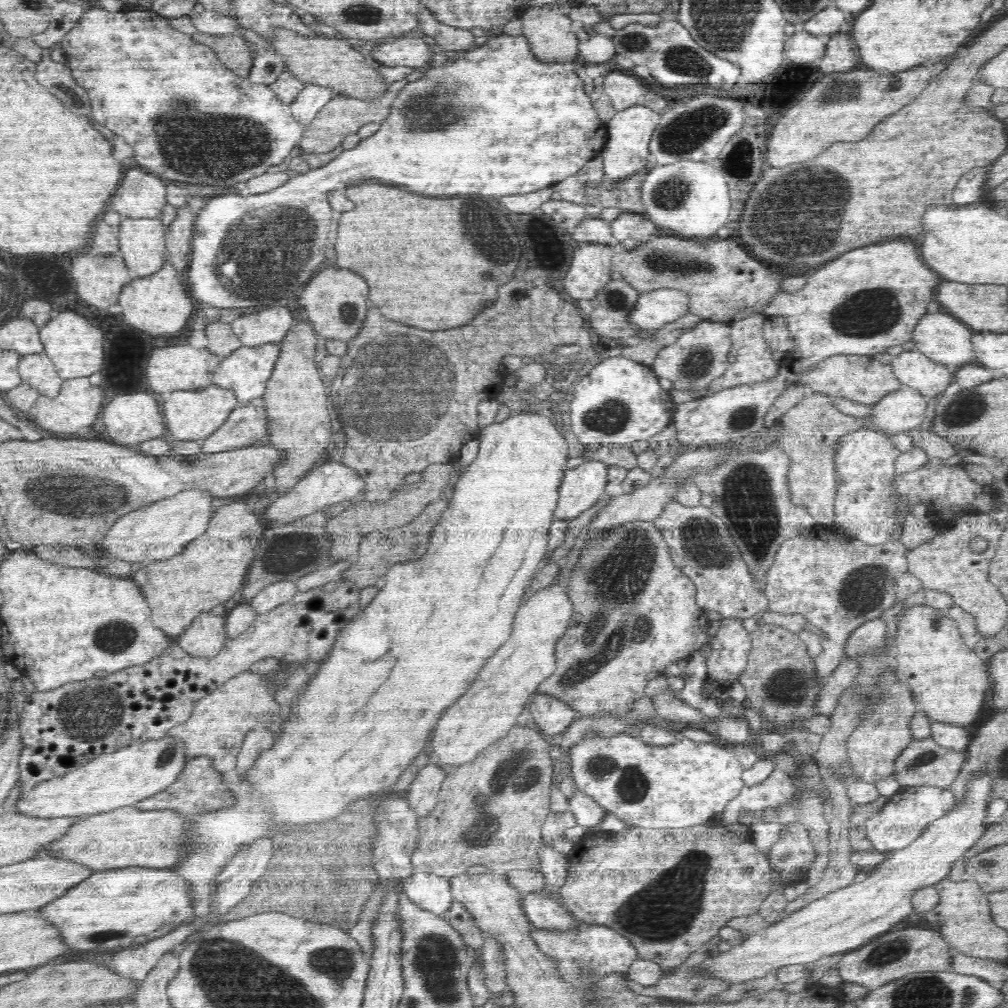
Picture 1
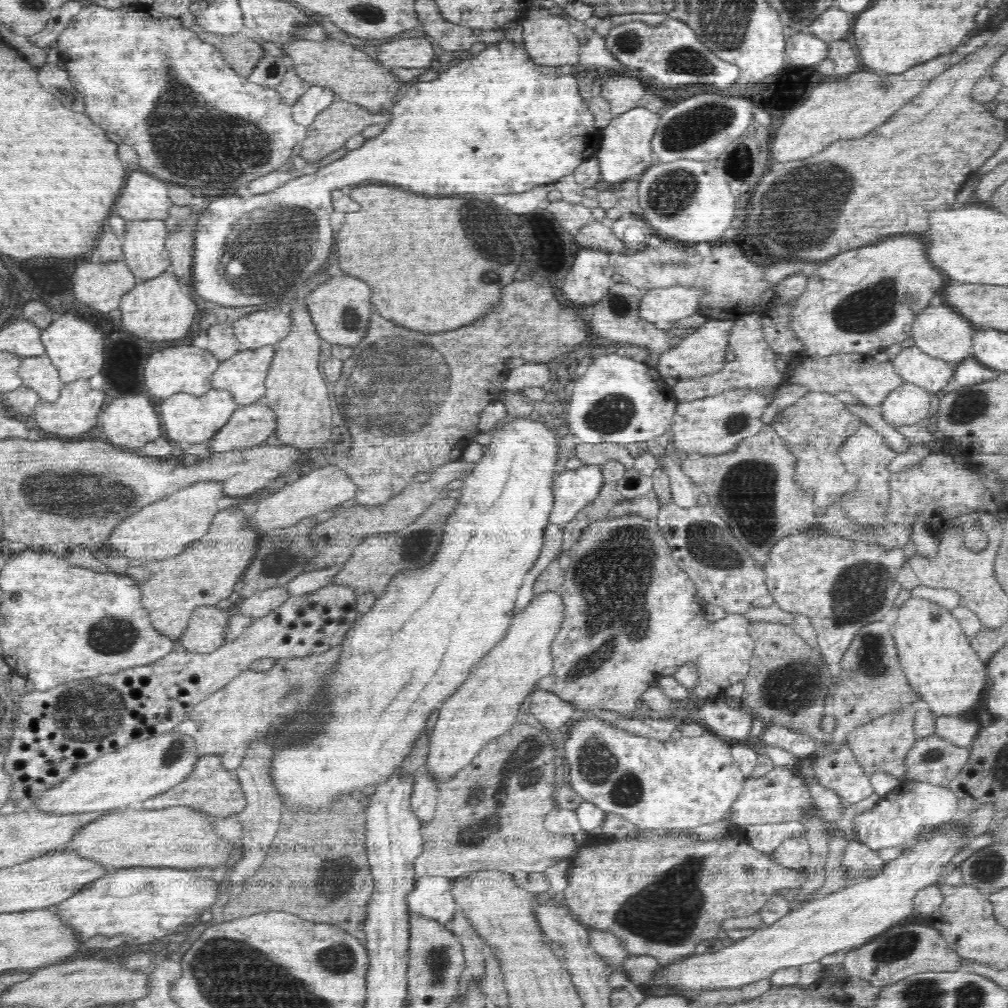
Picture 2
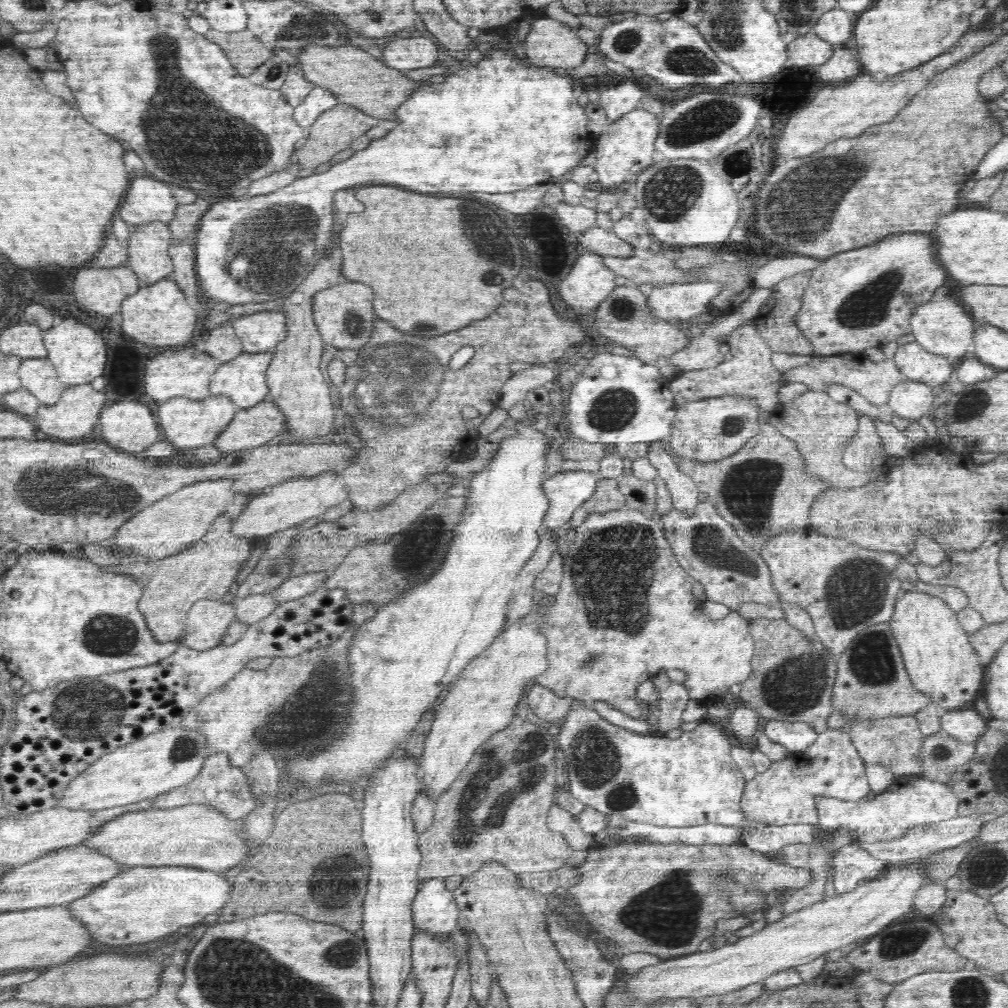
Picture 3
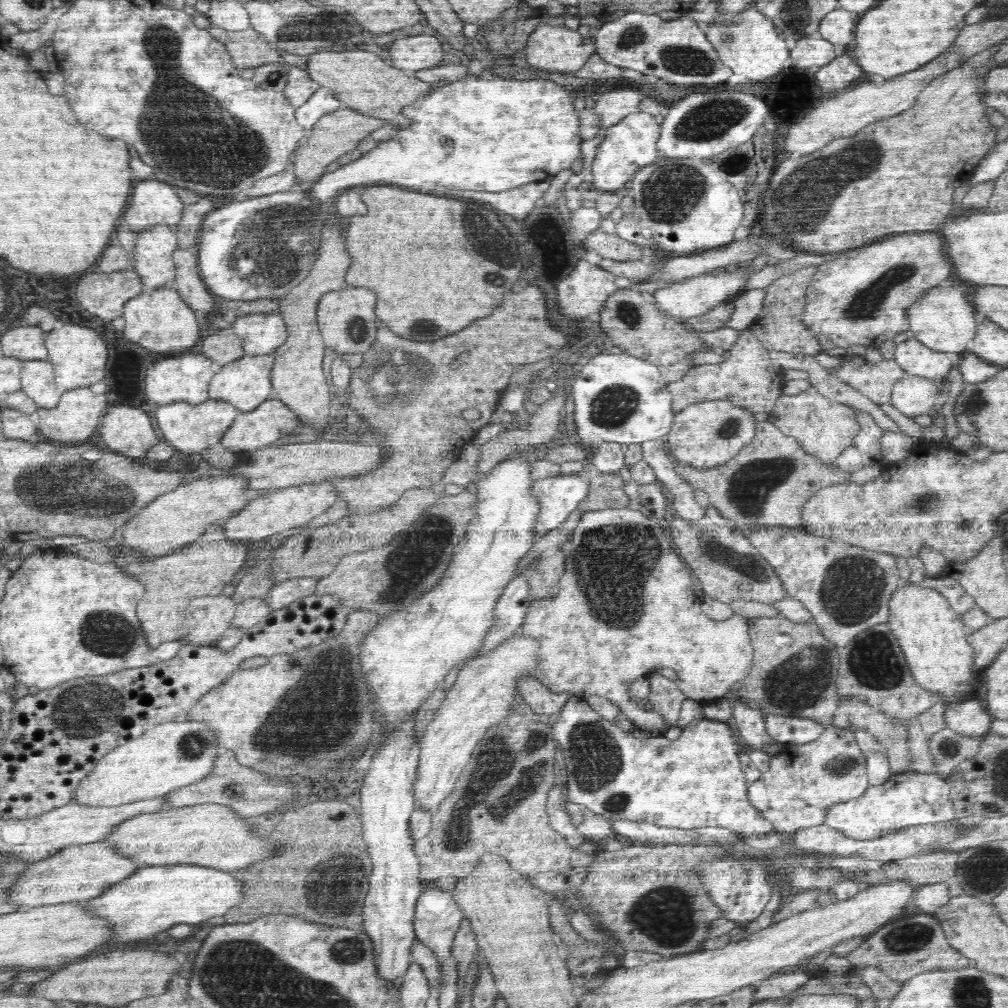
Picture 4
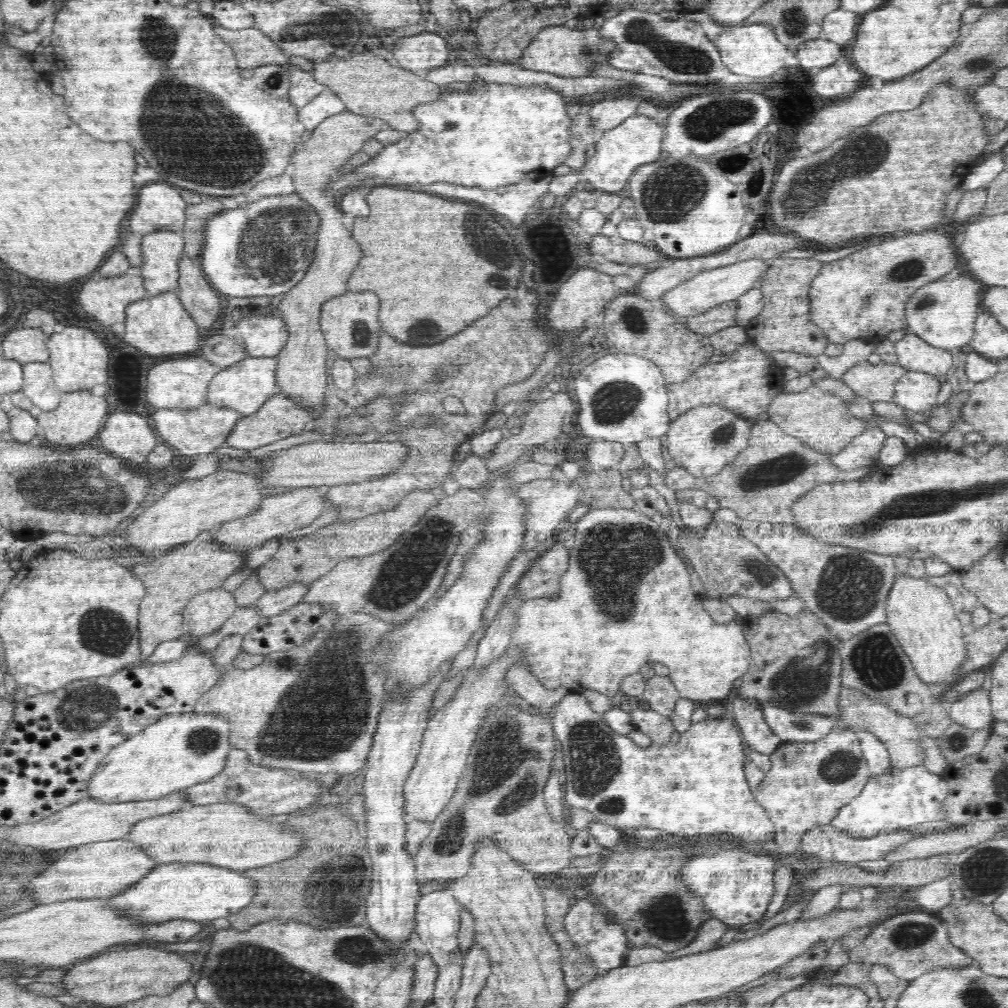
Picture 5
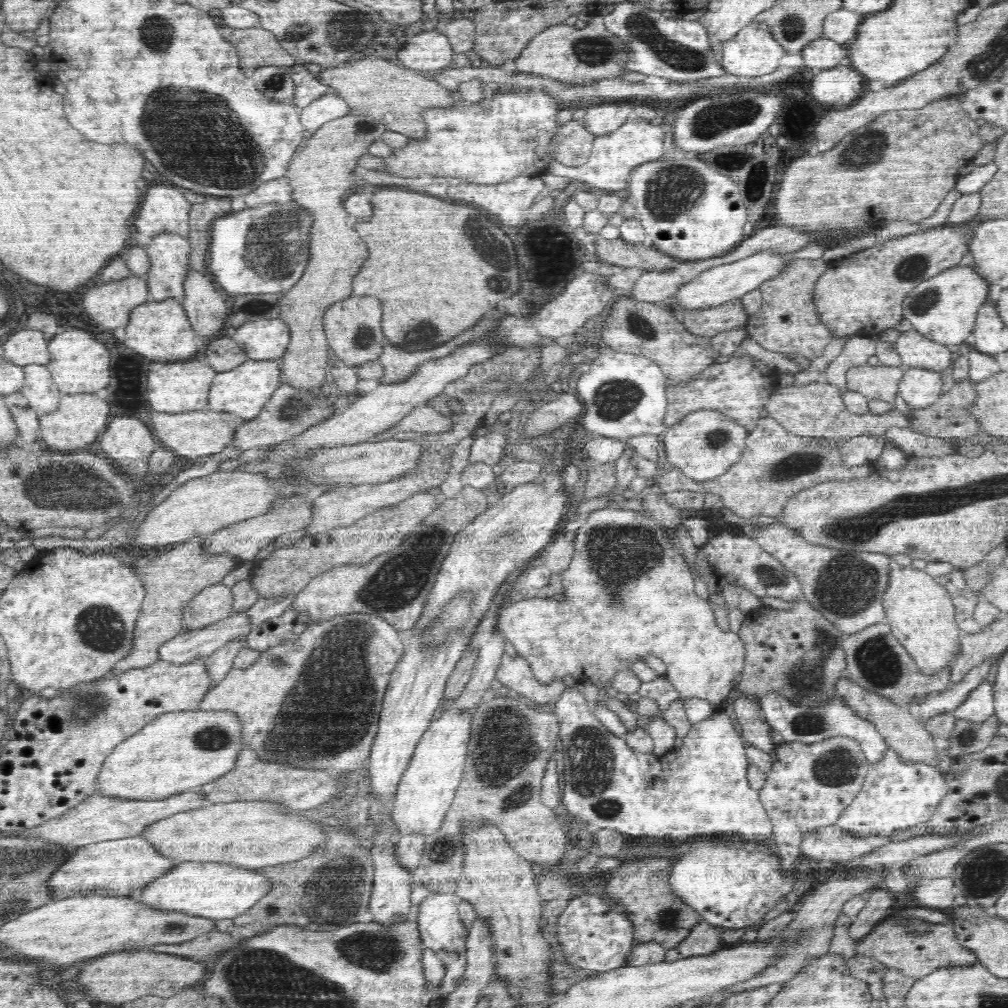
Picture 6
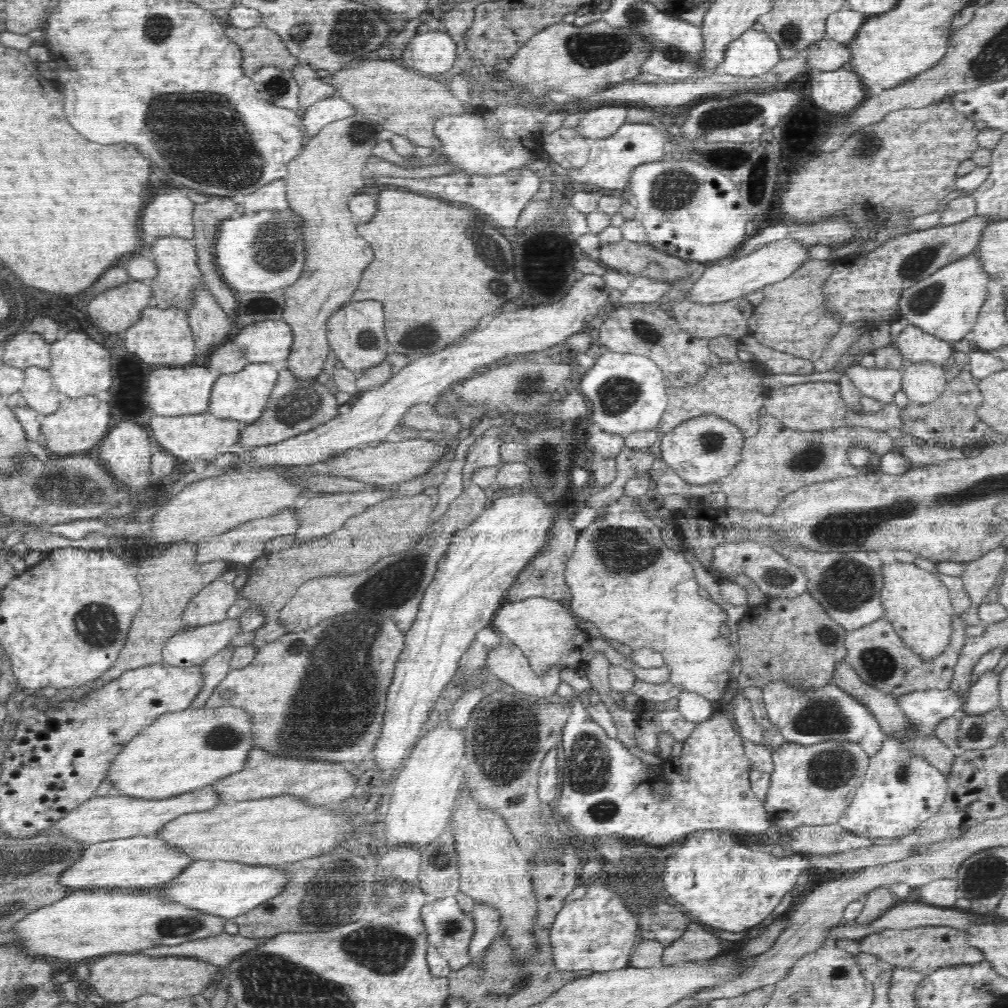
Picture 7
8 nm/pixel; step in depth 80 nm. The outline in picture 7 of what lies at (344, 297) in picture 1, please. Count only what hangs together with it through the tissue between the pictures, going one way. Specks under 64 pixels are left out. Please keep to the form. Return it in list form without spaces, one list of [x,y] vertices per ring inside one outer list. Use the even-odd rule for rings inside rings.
[[[376,300],[350,301],[333,312],[326,321],[326,336],[329,346],[334,350],[348,370],[360,373],[386,360],[388,353],[394,353],[394,347],[385,335],[385,316],[382,304]]]

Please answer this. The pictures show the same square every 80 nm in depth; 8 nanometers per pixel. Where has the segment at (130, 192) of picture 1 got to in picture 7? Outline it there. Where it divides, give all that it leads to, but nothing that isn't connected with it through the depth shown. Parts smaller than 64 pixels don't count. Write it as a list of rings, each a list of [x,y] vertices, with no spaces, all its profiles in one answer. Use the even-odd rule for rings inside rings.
[[[154,186],[152,192],[156,192],[156,196],[152,196],[150,204],[144,206],[140,230],[152,238],[178,236],[192,239],[195,202],[184,194],[182,188],[163,189]]]

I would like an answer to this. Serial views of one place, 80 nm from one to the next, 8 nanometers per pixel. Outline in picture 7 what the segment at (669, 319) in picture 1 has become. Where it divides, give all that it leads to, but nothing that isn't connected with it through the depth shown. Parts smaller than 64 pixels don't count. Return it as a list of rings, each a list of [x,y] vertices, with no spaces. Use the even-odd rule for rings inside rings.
[[[787,238],[764,244],[762,248],[754,250],[746,256],[724,262],[724,264],[710,266],[706,272],[698,274],[685,296],[698,304],[712,304],[719,307],[723,302],[748,295],[749,292],[757,291],[766,285],[780,282],[789,277],[802,266],[802,263],[805,263],[805,260],[810,259],[807,253],[810,247],[797,240],[788,240]]]

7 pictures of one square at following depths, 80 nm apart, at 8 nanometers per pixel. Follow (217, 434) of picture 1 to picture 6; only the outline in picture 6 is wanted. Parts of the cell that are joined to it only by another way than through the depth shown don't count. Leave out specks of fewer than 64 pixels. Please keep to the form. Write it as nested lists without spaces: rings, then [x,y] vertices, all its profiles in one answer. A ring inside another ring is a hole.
[[[281,383],[272,393],[264,408],[252,420],[245,421],[235,432],[231,440],[234,447],[242,451],[253,449],[262,449],[279,444],[286,440],[291,440],[306,429],[326,420],[332,415],[338,407],[328,401],[328,397],[323,394],[322,388],[314,390],[302,390]]]

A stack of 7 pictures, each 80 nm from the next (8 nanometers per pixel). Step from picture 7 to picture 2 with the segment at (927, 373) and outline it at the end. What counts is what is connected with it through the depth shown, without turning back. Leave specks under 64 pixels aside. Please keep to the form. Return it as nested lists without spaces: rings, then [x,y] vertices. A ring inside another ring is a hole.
[[[903,382],[877,407],[881,417],[896,428],[921,424],[928,421],[931,395],[925,388]]]

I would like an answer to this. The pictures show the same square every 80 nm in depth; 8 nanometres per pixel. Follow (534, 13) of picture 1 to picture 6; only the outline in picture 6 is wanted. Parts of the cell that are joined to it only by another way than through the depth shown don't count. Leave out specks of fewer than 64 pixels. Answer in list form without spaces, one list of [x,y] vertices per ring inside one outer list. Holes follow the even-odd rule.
[[[596,14],[582,29],[560,23],[539,32],[518,56],[514,72],[544,76],[565,84],[584,85],[620,78],[623,73],[629,72],[624,69],[626,62],[628,47],[616,34],[608,32],[603,16]]]

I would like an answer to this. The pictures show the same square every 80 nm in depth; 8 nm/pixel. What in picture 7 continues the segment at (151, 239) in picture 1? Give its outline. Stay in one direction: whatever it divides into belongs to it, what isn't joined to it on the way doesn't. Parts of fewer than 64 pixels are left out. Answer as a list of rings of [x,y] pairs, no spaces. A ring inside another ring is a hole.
[[[178,236],[157,237],[147,249],[153,254],[157,266],[157,273],[149,279],[143,280],[152,289],[150,307],[168,308],[178,307],[186,310],[193,303],[193,288],[198,285],[205,287],[203,274],[197,267],[197,254],[192,239]]]

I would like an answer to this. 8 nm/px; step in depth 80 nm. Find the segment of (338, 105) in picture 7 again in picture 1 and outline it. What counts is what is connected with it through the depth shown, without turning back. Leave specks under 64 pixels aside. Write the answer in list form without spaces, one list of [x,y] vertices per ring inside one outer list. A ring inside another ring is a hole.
[[[306,84],[289,106],[292,117],[305,127],[330,102],[331,96],[332,91],[328,87]]]

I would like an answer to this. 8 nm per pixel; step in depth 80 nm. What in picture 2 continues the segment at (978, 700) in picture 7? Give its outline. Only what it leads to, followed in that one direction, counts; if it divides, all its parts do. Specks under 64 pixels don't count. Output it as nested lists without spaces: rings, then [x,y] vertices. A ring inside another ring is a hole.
[[[939,716],[935,720],[936,732],[940,738],[956,746],[970,747],[980,732],[980,721],[970,721],[964,716]]]

